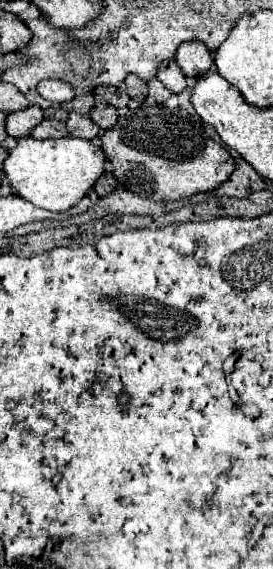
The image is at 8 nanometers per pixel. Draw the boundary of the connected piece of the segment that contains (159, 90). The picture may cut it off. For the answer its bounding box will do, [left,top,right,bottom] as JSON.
[148,80,172,104]

